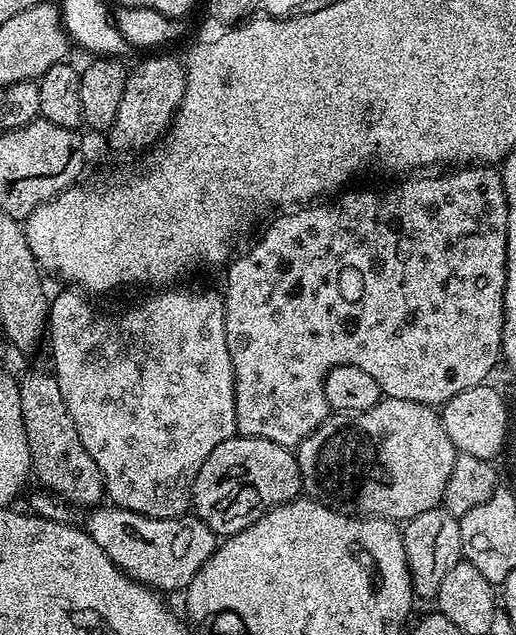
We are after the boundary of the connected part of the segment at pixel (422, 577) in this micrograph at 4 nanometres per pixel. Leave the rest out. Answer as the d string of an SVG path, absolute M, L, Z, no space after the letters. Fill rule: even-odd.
M441 505L428 509L428 513L420 513L405 520L402 540L410 566L410 580L414 586L414 594L419 600L437 600L440 581L444 581L444 576L452 570L452 565L463 562L458 521L459 516L448 513Z

